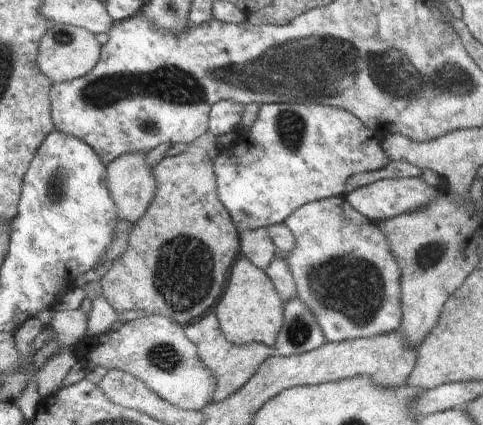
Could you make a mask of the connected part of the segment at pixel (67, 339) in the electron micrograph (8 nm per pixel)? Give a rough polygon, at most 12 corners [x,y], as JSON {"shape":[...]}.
{"shape":[[51,310],[50,327],[59,346],[76,345],[87,316],[78,310]]}

